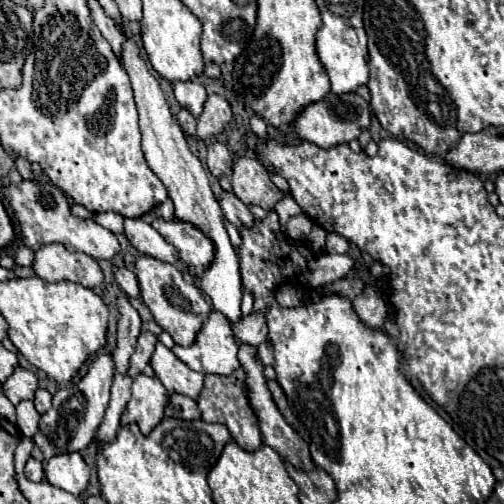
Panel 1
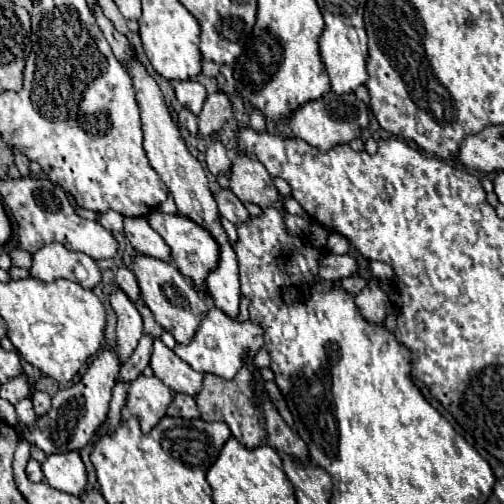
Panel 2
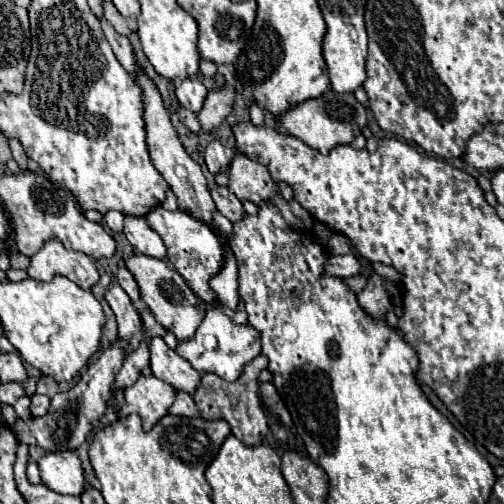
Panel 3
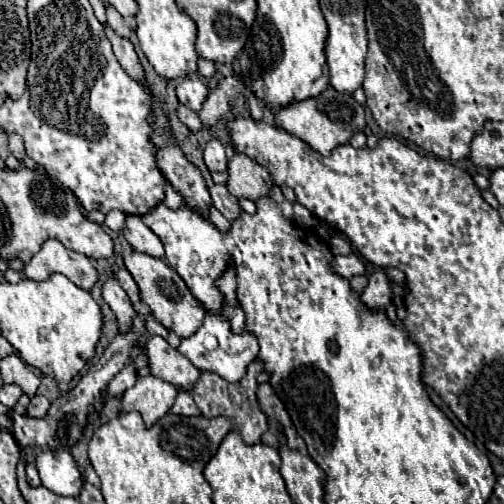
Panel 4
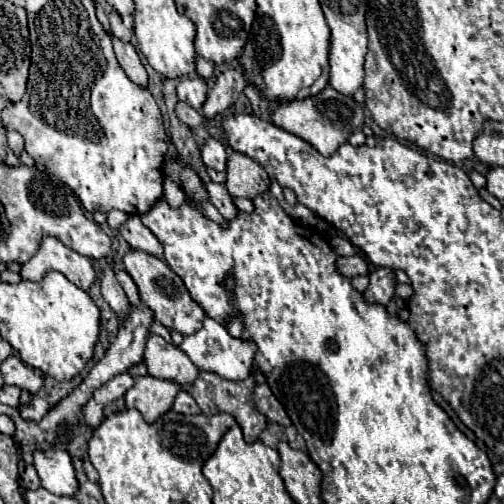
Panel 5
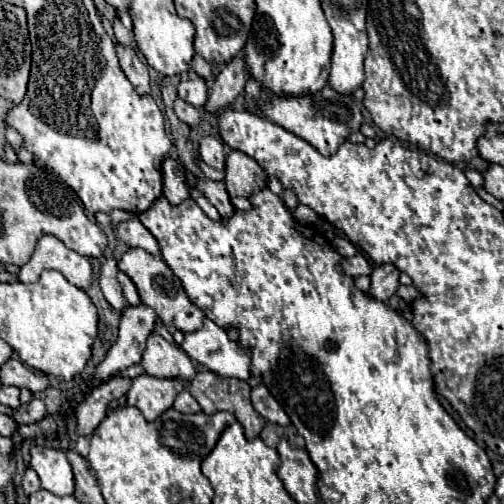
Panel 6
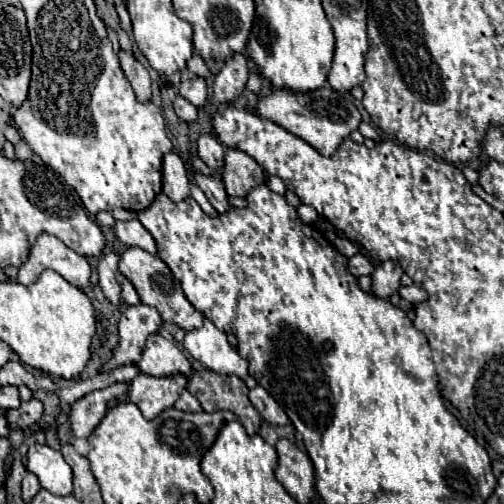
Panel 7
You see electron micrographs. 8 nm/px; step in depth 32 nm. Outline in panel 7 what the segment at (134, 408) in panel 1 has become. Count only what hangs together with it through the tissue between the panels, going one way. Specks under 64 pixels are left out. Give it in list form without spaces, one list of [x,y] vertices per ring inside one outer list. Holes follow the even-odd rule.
[[[138,374],[128,392],[128,400],[134,402],[146,420],[154,420],[162,410],[172,408],[188,380],[182,374],[156,378],[150,374]]]

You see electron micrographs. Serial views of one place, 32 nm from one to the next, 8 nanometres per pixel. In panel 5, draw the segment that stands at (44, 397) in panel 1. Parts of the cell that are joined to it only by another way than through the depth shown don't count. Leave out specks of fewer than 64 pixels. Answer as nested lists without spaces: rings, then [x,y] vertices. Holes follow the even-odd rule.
[[[34,396],[32,402],[22,408],[22,418],[28,418],[28,420],[42,420],[46,412],[48,412],[48,402],[46,402],[46,398]]]

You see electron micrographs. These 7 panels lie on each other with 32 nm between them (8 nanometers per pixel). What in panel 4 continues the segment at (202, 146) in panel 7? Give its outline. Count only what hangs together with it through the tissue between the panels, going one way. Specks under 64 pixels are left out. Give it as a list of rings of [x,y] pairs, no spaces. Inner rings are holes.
[[[210,140],[204,148],[204,162],[210,172],[226,172],[228,158],[224,152],[224,146],[218,140]]]

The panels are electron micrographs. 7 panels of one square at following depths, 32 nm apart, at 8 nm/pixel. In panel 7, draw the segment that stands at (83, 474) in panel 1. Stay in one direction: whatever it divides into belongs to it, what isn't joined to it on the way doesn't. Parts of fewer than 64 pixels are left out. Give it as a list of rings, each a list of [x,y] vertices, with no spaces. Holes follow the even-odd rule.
[[[32,444],[28,450],[26,468],[40,478],[44,490],[58,496],[72,494],[72,470],[66,464],[62,452],[52,450],[50,446]]]

